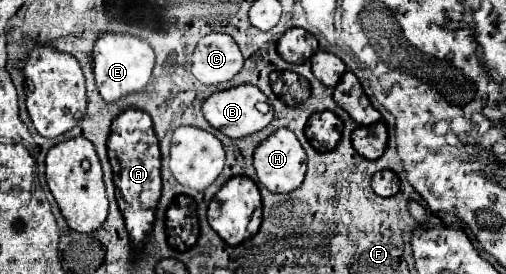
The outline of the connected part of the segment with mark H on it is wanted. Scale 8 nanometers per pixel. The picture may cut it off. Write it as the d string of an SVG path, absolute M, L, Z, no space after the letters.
M280 128L254 152L258 180L270 190L288 194L296 190L306 174L306 154L292 130Z

